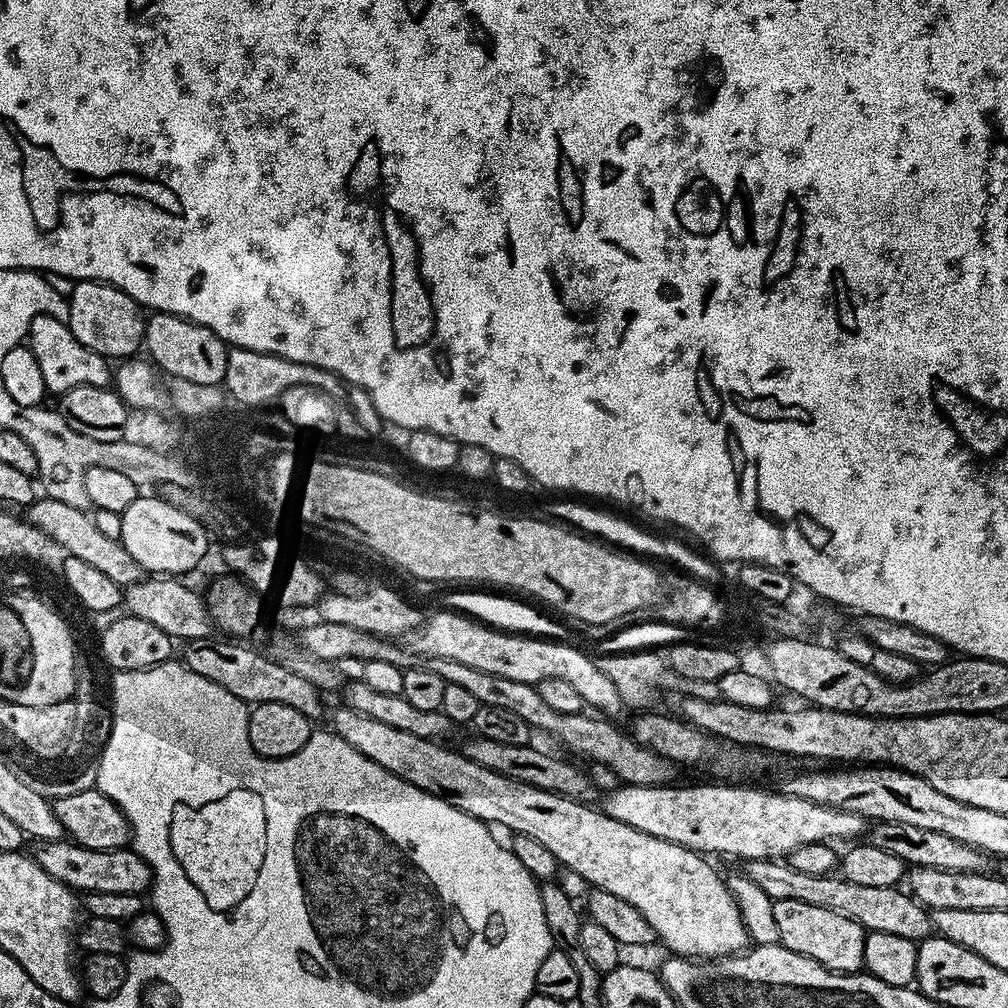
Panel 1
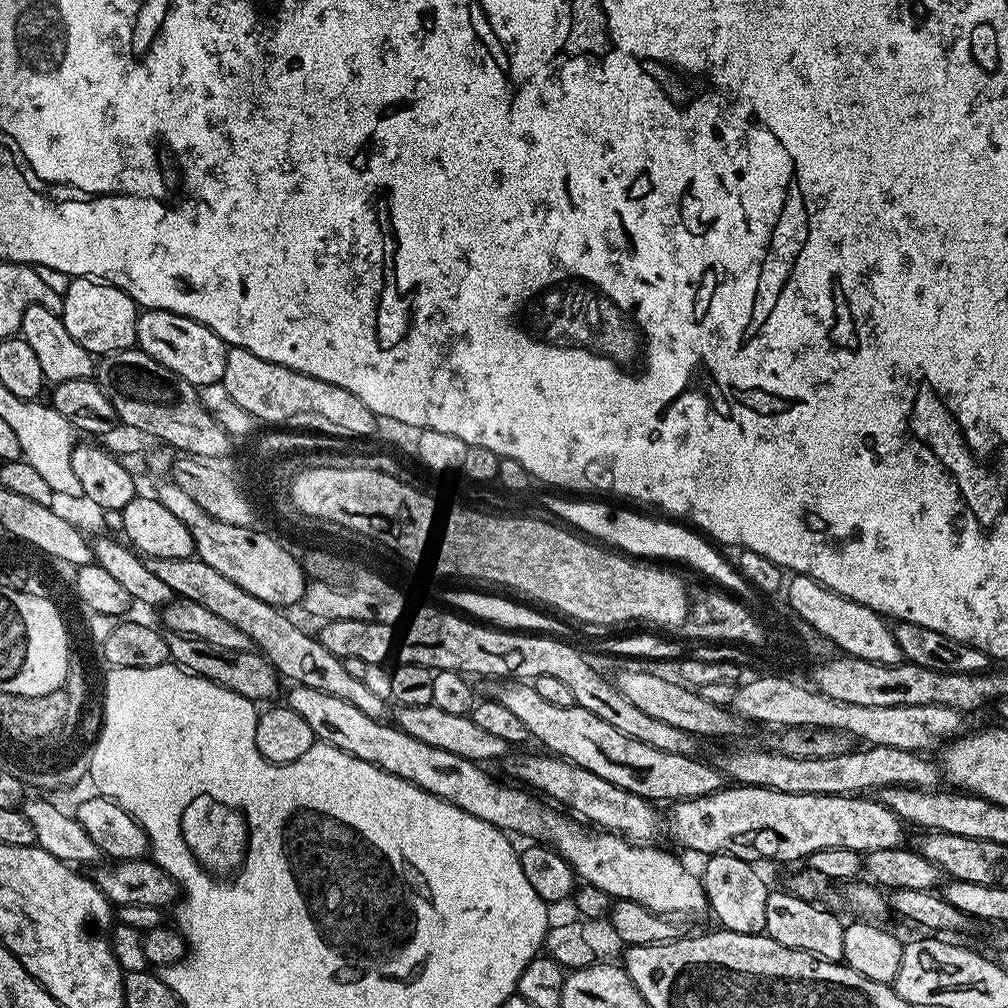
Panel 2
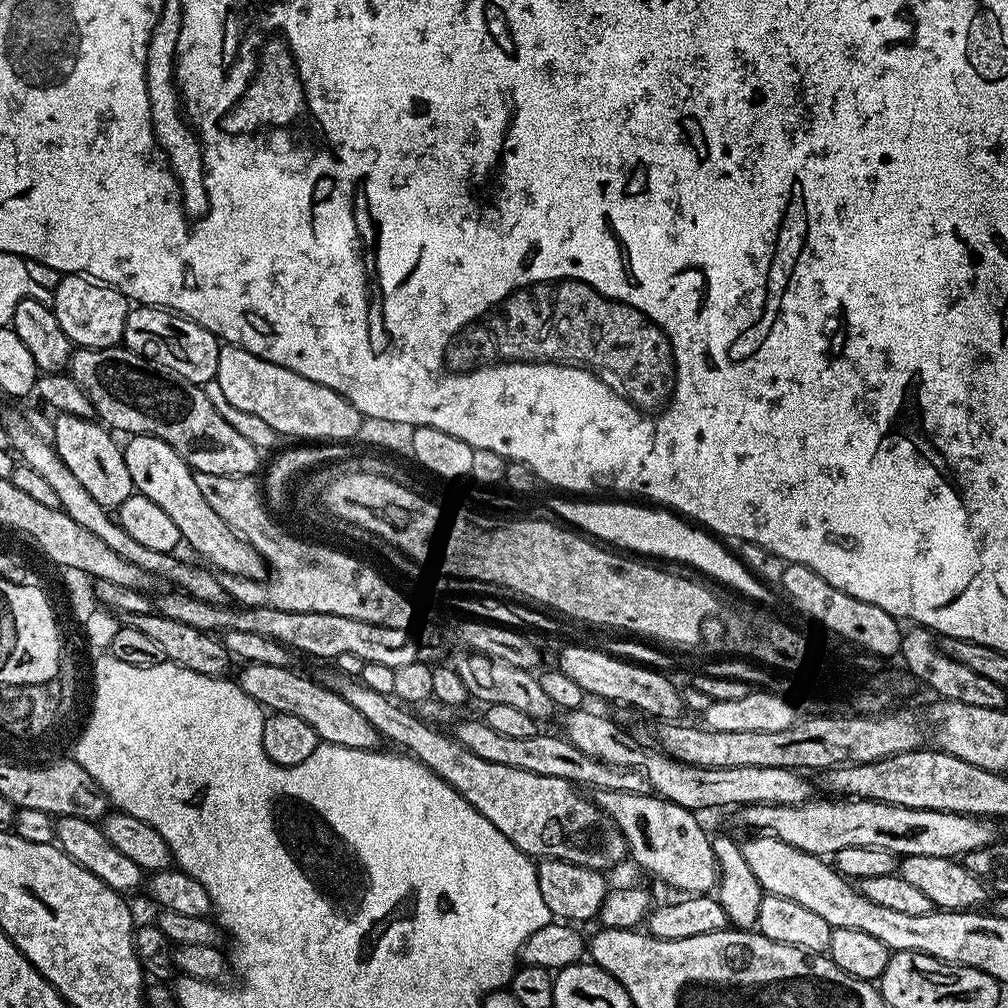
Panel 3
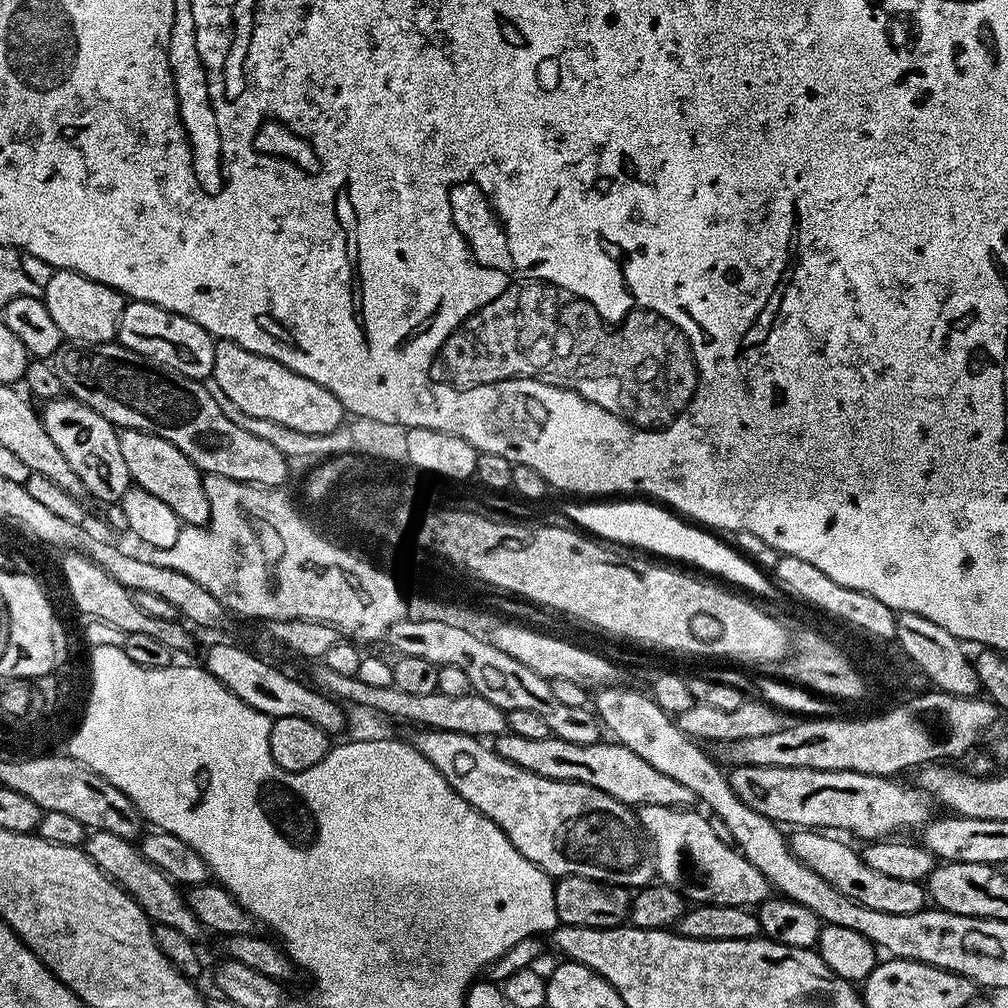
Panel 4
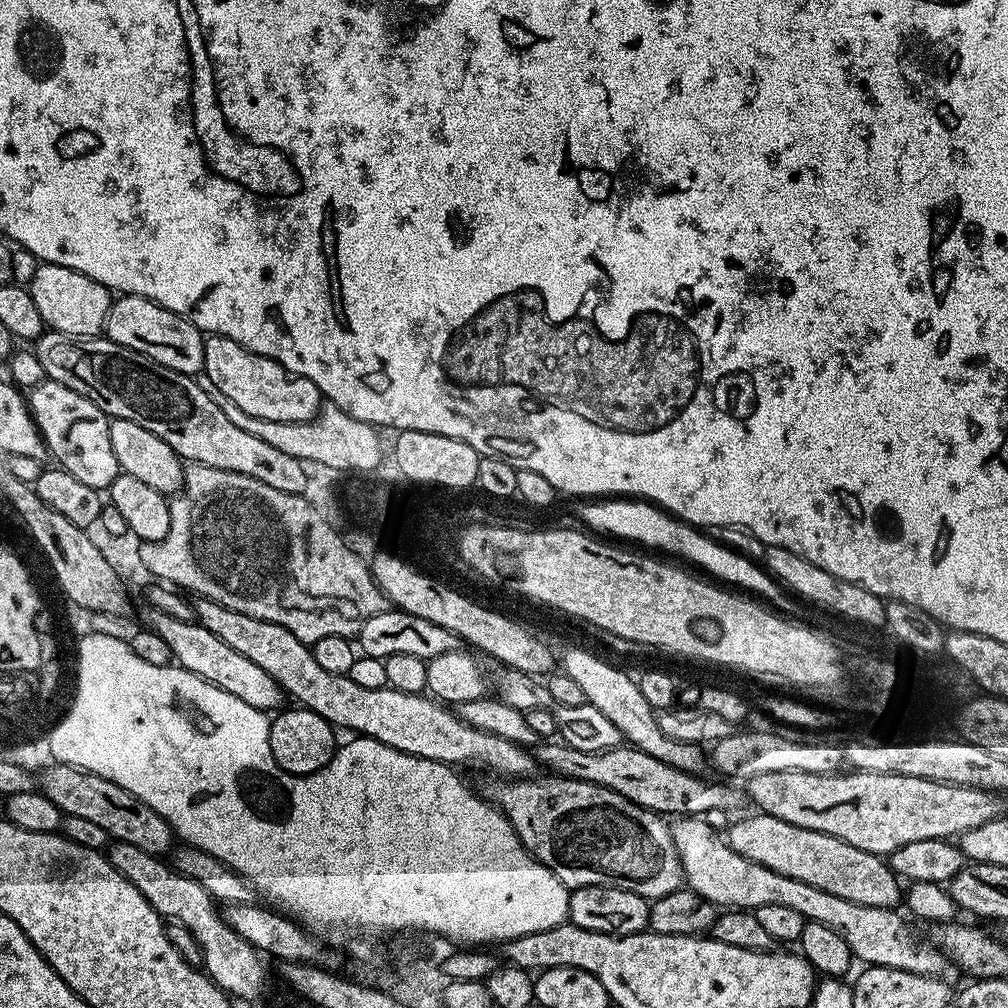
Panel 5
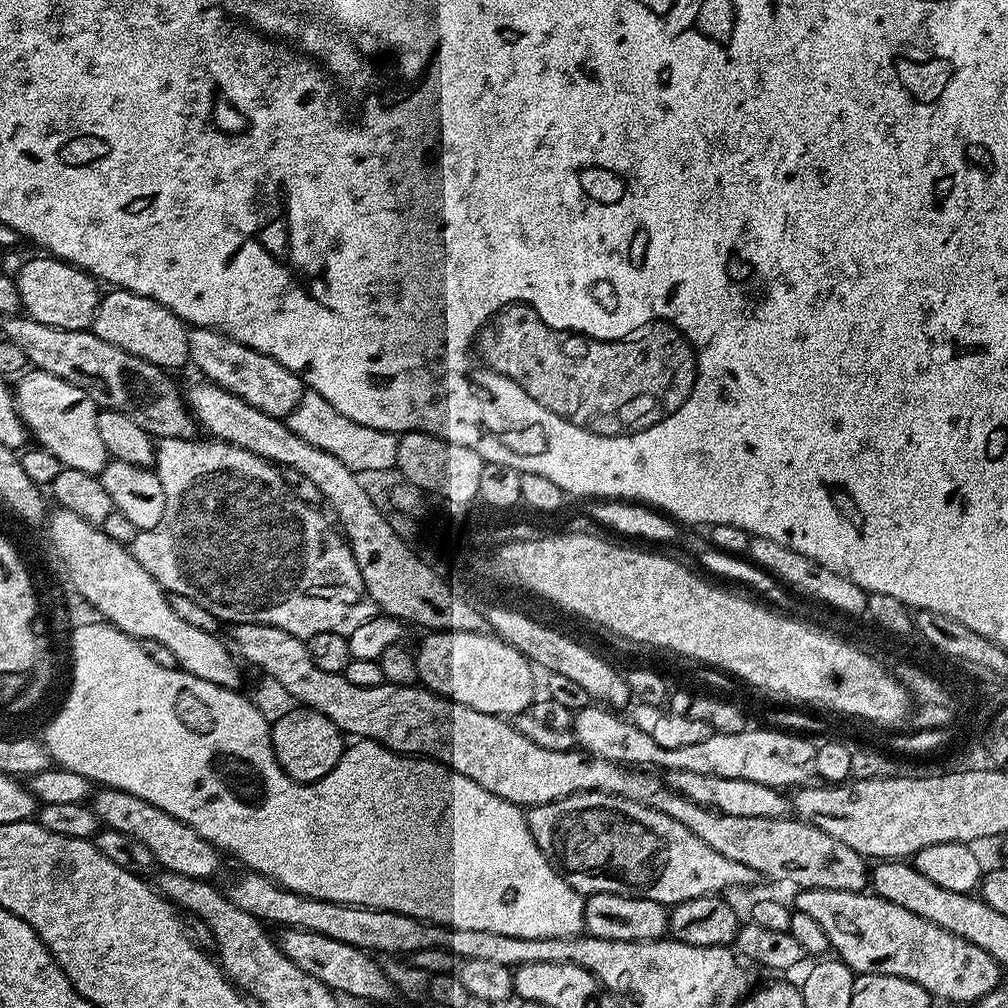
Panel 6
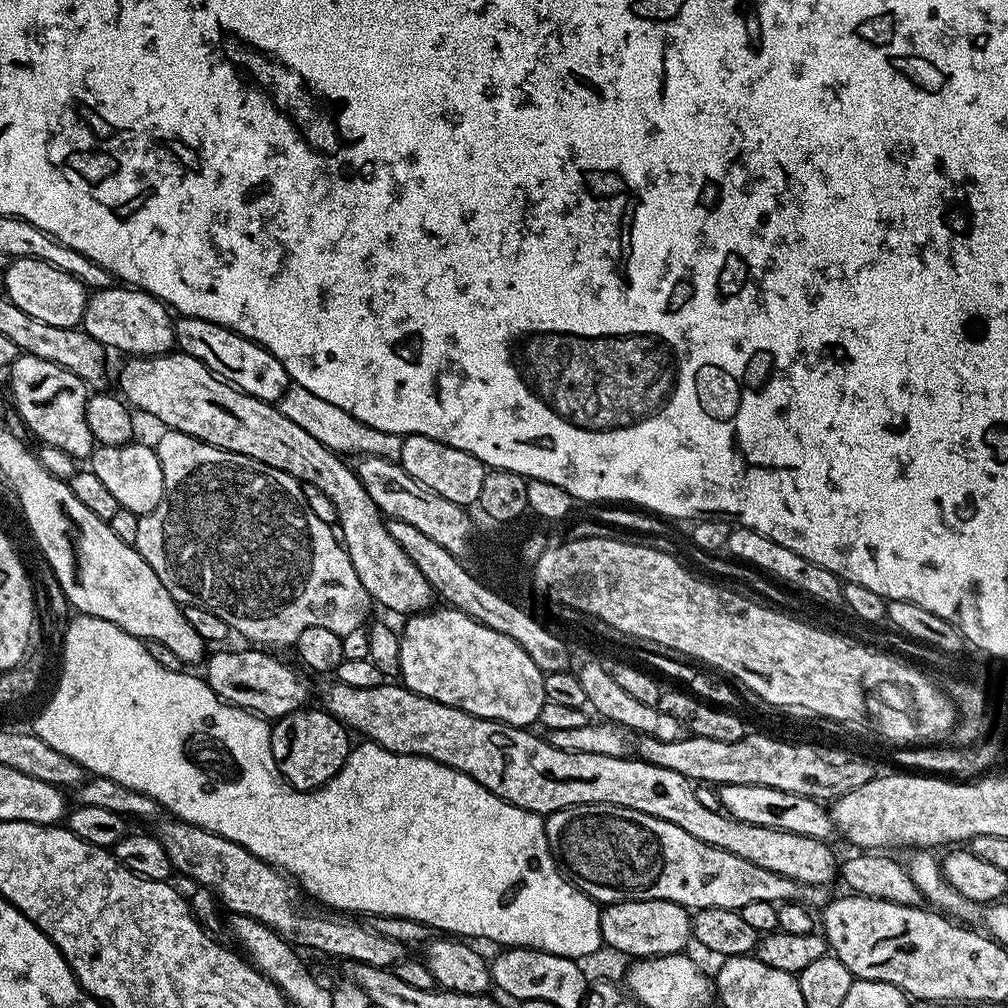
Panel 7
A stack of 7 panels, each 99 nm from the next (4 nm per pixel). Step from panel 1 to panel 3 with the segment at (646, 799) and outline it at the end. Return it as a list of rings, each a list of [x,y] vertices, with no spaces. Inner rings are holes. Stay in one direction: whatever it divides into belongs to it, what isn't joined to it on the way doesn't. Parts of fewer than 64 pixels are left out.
[[[813,798],[805,804],[795,804],[794,806],[778,806],[777,804],[749,804],[743,809],[744,824],[756,834],[765,836],[777,836],[782,842],[786,842],[790,846],[794,846],[798,850],[806,850],[806,854],[814,854],[825,858],[835,857],[838,850],[847,850],[849,846],[870,846],[874,850],[886,850],[891,852],[897,858],[906,856],[929,856],[930,858],[962,858],[967,852],[973,852],[979,848],[985,848],[991,844],[997,843],[995,823],[989,822],[987,819],[978,816],[963,816],[957,812],[939,812],[938,810],[914,810],[906,806],[894,806],[893,804],[883,804],[882,802],[874,802],[873,800],[854,800],[851,798]]]

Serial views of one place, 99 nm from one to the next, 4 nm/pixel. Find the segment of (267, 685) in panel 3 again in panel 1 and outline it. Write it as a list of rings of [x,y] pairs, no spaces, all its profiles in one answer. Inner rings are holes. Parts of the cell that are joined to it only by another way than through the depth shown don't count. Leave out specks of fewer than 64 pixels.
[[[339,706],[332,712],[331,731],[337,736],[341,736],[346,743],[354,746],[354,750],[358,750],[366,758],[370,758],[370,762],[374,762],[378,766],[382,766],[382,770],[386,770],[390,774],[394,774],[403,780],[409,780],[414,786],[418,786],[423,792],[429,792],[435,796],[440,796],[446,802],[450,802],[450,806],[454,806],[458,810],[462,810],[466,814],[470,814],[474,818],[484,821],[489,826],[497,826],[501,824],[504,828],[509,828],[509,833],[518,836],[529,836],[530,838],[538,838],[538,842],[542,842],[542,846],[546,846],[546,850],[550,850],[550,854],[554,854],[554,858],[563,867],[570,870],[578,870],[578,874],[582,874],[582,878],[586,878],[586,882],[592,888],[601,888],[602,890],[610,890],[610,894],[618,894],[618,898],[622,898],[622,902],[630,902],[630,906],[634,906],[634,910],[638,910],[638,914],[642,914],[642,918],[646,918],[646,922],[650,922],[650,926],[654,926],[656,939],[662,945],[665,944],[669,949],[669,953],[686,956],[689,958],[715,958],[717,956],[735,956],[747,949],[750,944],[747,928],[744,925],[742,914],[739,912],[739,906],[736,904],[735,897],[732,896],[731,890],[728,888],[725,877],[719,876],[710,865],[707,864],[705,857],[699,852],[692,852],[689,848],[678,846],[674,842],[666,842],[662,838],[654,838],[650,834],[642,834],[642,830],[634,830],[634,826],[626,826],[626,822],[618,822],[614,818],[610,818],[599,807],[587,808],[587,803],[579,800],[571,800],[568,796],[559,796],[553,792],[547,792],[541,788],[535,788],[529,784],[523,784],[517,780],[506,778],[502,774],[494,774],[494,770],[486,770],[486,766],[478,766],[478,762],[474,762],[470,758],[464,756],[463,751],[452,748],[443,748],[443,743],[436,740],[427,740],[426,738],[418,738],[414,734],[406,734],[406,730],[394,730],[394,726],[386,726],[386,722],[377,722],[374,718],[366,718],[364,714],[358,714],[354,710],[350,710],[347,706]]]

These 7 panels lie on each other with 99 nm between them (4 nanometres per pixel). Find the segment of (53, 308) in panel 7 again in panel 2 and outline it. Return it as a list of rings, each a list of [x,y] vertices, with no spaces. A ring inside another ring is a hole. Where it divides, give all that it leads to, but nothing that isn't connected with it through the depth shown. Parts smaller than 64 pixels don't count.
[[[78,276],[67,281],[68,289],[63,289],[64,311],[62,319],[70,338],[93,354],[121,352],[137,347],[136,317],[138,306],[120,288],[105,284],[87,276]]]

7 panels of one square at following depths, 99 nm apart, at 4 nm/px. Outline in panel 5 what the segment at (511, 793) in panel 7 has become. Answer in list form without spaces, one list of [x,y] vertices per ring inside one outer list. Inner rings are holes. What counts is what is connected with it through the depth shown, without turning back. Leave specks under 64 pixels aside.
[[[197,599],[195,605],[197,621],[210,630],[214,638],[222,638],[226,646],[250,658],[250,662],[255,662],[270,674],[270,678],[274,678],[274,682],[278,682],[285,694],[291,699],[293,696],[297,705],[314,710],[314,714],[326,718],[337,729],[349,728],[352,734],[440,764],[473,764],[476,768],[489,768],[500,778],[528,778],[535,773],[532,771],[537,771],[535,755],[529,749],[506,742],[506,738],[497,738],[495,734],[486,734],[486,730],[466,726],[451,707],[437,702],[431,695],[402,694],[387,686],[366,690],[366,686],[358,686],[358,682],[347,675],[329,674],[324,667],[318,666],[311,647],[281,624],[242,614],[226,606],[223,600]],[[755,815],[736,820],[726,829],[728,844],[742,854],[742,858],[778,874],[786,874],[786,878],[798,878],[798,882],[818,886],[818,890],[826,890],[826,894],[846,898],[855,904],[893,910],[901,907],[902,881],[887,859],[858,850],[858,846],[842,842],[842,838],[834,838],[818,830],[806,830],[802,826],[794,826],[794,822],[782,822],[782,818]]]

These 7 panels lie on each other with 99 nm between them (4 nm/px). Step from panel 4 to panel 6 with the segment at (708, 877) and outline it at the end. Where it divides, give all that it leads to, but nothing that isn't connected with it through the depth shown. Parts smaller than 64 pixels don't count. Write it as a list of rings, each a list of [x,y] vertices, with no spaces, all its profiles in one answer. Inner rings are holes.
[[[801,888],[795,893],[795,911],[810,914],[822,930],[826,930],[829,945],[853,973],[882,974],[906,978],[928,991],[929,996],[957,1000],[960,1004],[978,1002],[1002,979],[1001,965],[986,950],[886,902],[881,896],[846,890]]]

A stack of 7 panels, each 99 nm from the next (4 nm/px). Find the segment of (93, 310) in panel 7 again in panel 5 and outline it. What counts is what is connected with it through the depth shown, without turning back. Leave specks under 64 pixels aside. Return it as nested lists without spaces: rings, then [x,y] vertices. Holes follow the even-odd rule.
[[[117,295],[113,299],[112,309],[108,311],[103,335],[118,346],[146,354],[146,358],[190,377],[195,377],[204,367],[205,333],[186,318],[166,310],[153,300],[147,300],[145,296]]]

